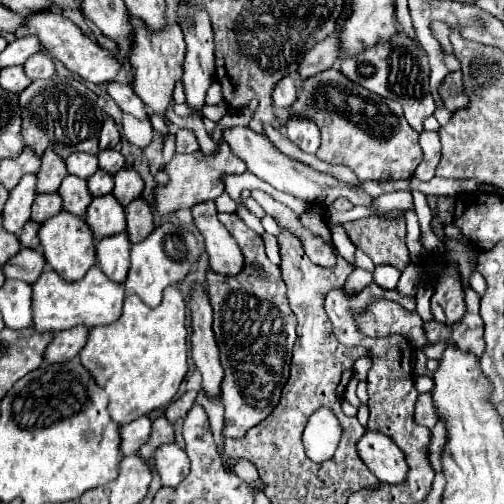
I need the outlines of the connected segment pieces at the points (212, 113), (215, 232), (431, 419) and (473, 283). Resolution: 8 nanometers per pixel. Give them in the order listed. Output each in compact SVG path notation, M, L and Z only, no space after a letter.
M222 100L220 104L216 104L216 106L208 106L208 104L204 104L202 108L200 108L200 114L204 116L204 118L210 118L210 120L220 120L225 114L229 111L228 104Z
M202 202L192 208L194 224L204 236L210 266L216 274L236 276L244 268L244 254L232 234L220 224L214 202Z
M420 394L418 402L416 402L416 422L420 426L426 428L434 428L434 424L438 422L438 418L434 416L434 406L432 406L432 394Z
M474 268L472 270L470 279L469 279L470 287L475 290L480 296L483 296L486 291L486 281L484 277Z

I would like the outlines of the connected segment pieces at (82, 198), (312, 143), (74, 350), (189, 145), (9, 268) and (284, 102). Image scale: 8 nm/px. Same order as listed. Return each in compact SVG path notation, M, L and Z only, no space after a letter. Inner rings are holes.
M70 174L70 176L64 178L58 192L64 198L64 210L68 210L68 212L72 212L76 216L86 214L86 208L92 202L92 194L88 190L88 180Z
M290 120L290 124L286 124L286 134L302 152L314 154L320 146L318 126L310 124L310 120Z
M68 328L66 332L56 332L44 352L46 362L68 362L76 358L88 340L88 332L88 328Z
M176 130L176 154L184 154L184 152L196 152L200 150L196 136L190 130Z
M22 248L16 256L12 256L4 264L4 274L10 280L24 280L28 284L34 284L34 280L40 278L44 268L46 268L46 260L42 252L32 248Z
M284 76L272 90L272 104L276 110L286 110L290 104L294 104L298 92L298 82L292 76Z

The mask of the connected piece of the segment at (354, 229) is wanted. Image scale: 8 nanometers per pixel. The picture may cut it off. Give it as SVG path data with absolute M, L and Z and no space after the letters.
M378 216L342 224L352 244L364 250L374 264L388 264L400 272L410 264L404 220L382 220Z

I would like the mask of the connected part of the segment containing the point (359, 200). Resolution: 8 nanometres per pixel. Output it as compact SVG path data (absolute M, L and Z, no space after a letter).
M230 128L224 132L222 140L226 140L230 144L230 148L234 148L234 152L238 152L238 156L242 156L242 160L246 160L248 171L264 182L272 184L276 190L290 192L298 198L308 200L310 204L320 203L324 208L330 208L336 198L346 198L354 206L360 204L366 208L372 208L372 204L374 204L374 198L370 194L366 194L360 186L342 182L342 180L334 178L332 174L318 172L300 160L292 160L290 156L286 156L278 148L274 148L274 144L266 136L256 134L250 128Z

